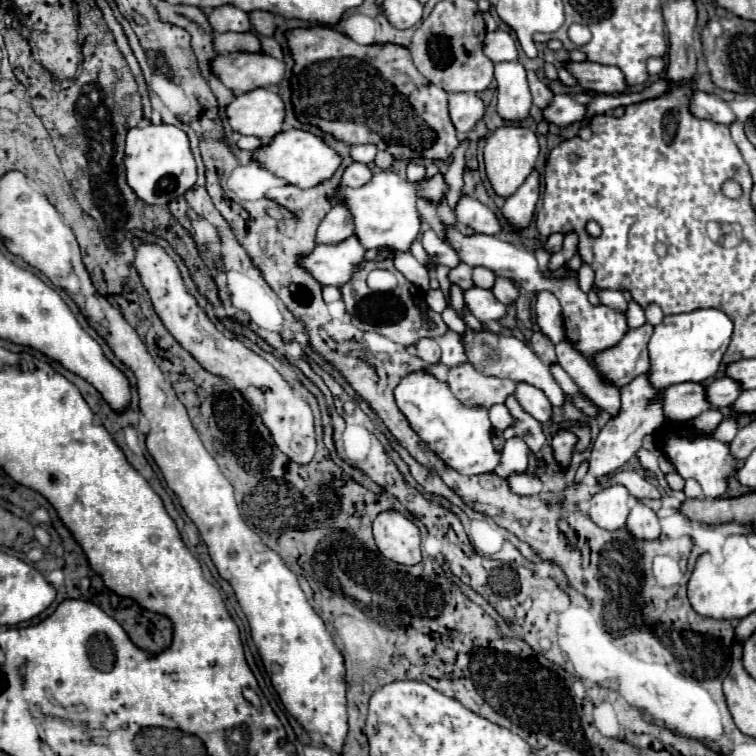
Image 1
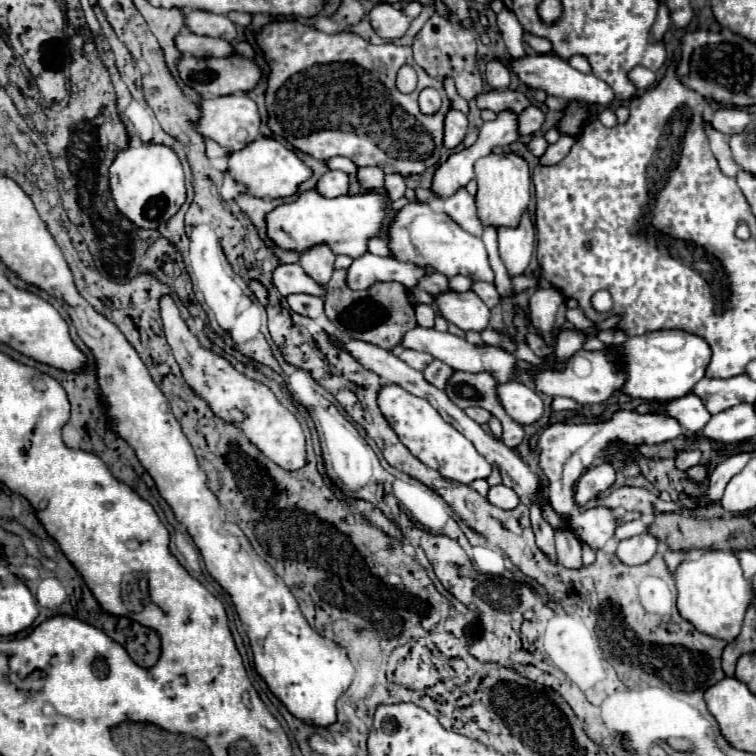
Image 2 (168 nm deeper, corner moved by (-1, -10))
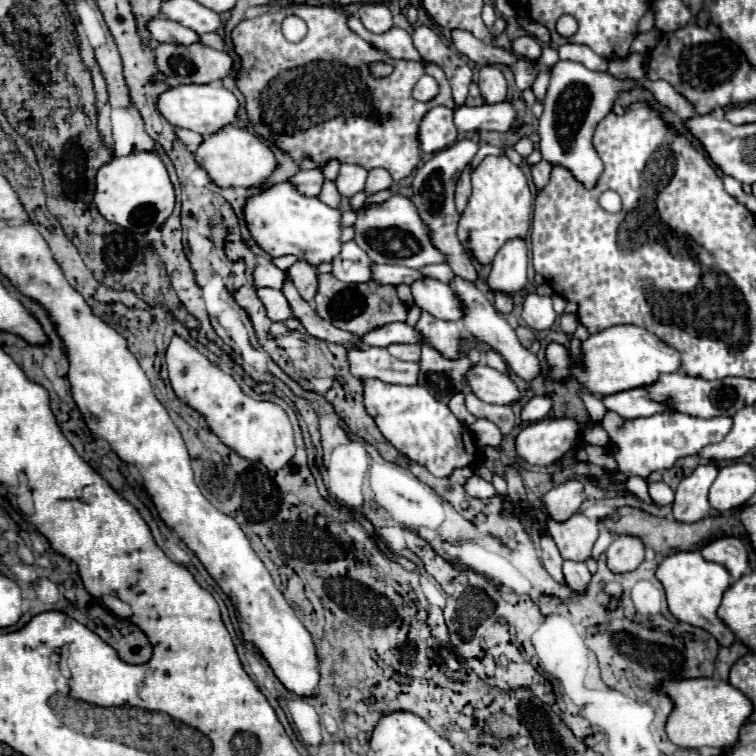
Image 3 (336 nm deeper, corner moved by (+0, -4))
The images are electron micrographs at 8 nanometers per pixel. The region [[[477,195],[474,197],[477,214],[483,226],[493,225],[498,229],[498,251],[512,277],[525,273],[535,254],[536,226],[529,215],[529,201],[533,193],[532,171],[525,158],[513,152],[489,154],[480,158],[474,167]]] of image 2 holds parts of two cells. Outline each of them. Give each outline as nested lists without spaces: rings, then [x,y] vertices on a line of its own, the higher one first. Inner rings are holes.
[[[513,152],[508,154],[492,153],[479,159],[475,164],[474,172],[478,186],[477,195],[474,199],[477,214],[483,226],[517,227],[521,215],[529,207],[533,193],[532,171],[527,160]]]
[[[529,210],[521,215],[517,227],[498,227],[498,251],[512,277],[525,273],[535,254],[536,226],[533,224]]]

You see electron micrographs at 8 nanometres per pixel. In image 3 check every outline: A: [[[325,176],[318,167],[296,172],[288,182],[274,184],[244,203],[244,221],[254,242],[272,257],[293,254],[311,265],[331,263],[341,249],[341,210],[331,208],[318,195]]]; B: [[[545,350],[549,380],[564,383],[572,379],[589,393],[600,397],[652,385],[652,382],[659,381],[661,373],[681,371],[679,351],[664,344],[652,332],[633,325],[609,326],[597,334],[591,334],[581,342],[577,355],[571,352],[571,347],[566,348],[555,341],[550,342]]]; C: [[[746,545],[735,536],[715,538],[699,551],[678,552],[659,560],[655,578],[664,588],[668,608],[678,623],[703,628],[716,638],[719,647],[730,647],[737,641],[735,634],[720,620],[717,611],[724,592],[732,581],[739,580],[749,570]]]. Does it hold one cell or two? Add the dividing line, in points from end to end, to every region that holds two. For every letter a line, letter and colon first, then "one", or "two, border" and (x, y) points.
A: two, border (288, 182), (301, 194), (317, 197)
B: one
C: two, border (699, 550), (708, 561), (719, 562), (723, 565), (732, 580)

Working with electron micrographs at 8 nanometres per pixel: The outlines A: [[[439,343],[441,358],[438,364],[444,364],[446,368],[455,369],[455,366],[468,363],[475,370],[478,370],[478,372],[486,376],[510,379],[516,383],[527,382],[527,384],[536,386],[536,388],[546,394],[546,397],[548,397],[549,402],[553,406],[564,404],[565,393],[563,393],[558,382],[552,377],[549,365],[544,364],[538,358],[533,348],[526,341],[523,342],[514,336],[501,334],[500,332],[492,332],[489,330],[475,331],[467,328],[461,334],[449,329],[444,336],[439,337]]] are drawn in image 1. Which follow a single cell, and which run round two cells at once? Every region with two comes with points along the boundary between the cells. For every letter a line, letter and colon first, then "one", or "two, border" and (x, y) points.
A: two, border (461, 334), (460, 340), (467, 362)

